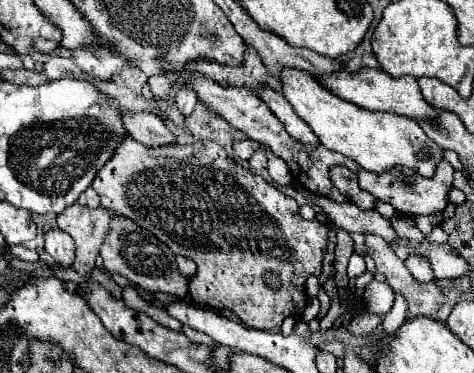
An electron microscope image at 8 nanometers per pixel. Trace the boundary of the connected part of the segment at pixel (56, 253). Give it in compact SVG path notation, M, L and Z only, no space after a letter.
M52 227L44 233L44 249L56 259L60 267L70 267L74 261L74 241L58 227Z

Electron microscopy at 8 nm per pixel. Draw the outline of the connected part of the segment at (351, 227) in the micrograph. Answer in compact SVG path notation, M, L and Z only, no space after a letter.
M302 191L308 203L322 209L332 223L346 229L348 233L364 233L364 235L380 235L388 243L394 243L398 239L390 219L382 217L378 211L362 211L354 203L334 203L332 199L324 195L314 195L308 191Z

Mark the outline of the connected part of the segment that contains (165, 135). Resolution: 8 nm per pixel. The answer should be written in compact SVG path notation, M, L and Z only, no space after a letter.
M126 113L126 129L130 137L146 147L174 145L176 137L166 127L166 123L152 113Z

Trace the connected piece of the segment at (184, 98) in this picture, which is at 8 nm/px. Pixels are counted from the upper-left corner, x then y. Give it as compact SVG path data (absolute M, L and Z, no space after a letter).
M180 89L178 95L176 95L176 107L178 107L186 117L194 111L196 101L198 101L198 97L196 97L196 91L192 91L192 89Z

